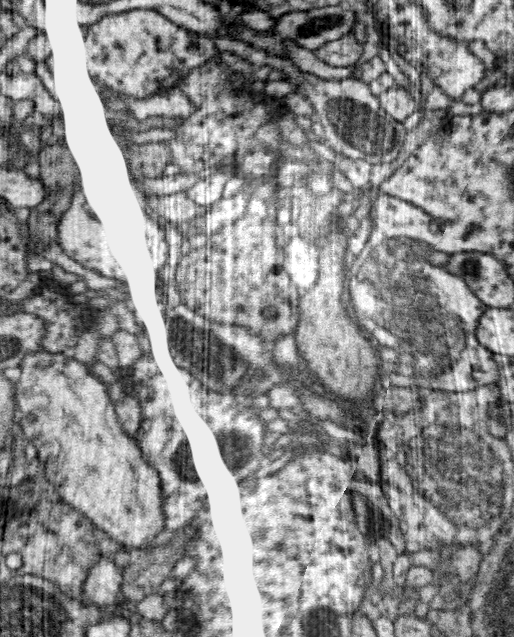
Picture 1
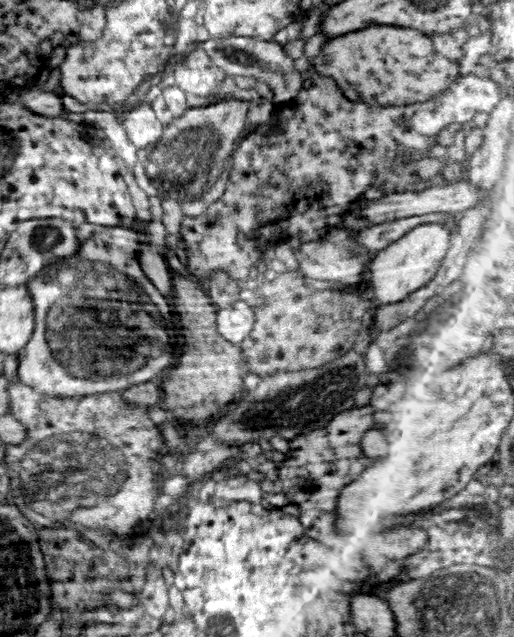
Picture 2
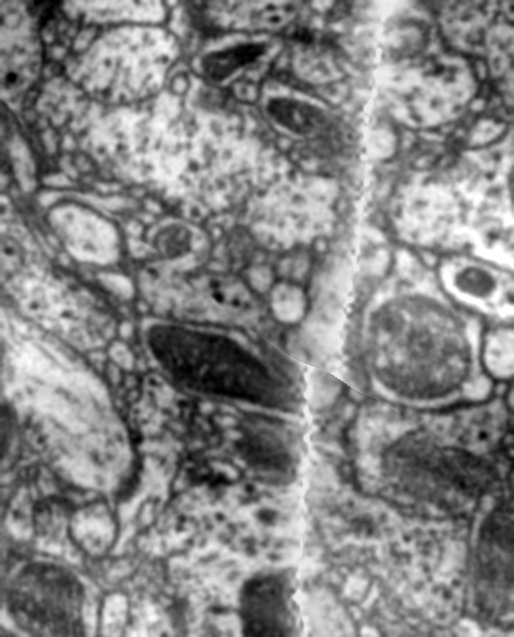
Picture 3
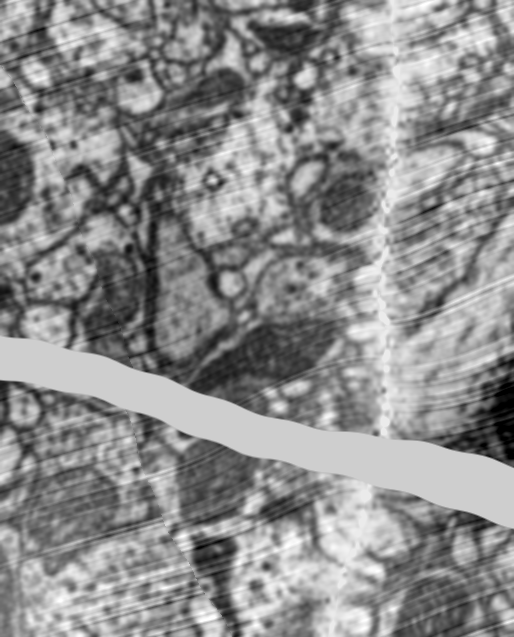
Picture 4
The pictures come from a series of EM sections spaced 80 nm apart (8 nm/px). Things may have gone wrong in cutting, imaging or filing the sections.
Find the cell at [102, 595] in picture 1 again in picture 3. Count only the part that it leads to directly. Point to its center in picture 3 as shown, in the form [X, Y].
[92, 528]

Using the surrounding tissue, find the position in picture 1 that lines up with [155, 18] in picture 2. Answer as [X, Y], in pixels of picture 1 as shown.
[390, 0]

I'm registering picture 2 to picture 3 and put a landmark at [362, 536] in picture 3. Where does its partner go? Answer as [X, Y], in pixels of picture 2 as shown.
[150, 546]

